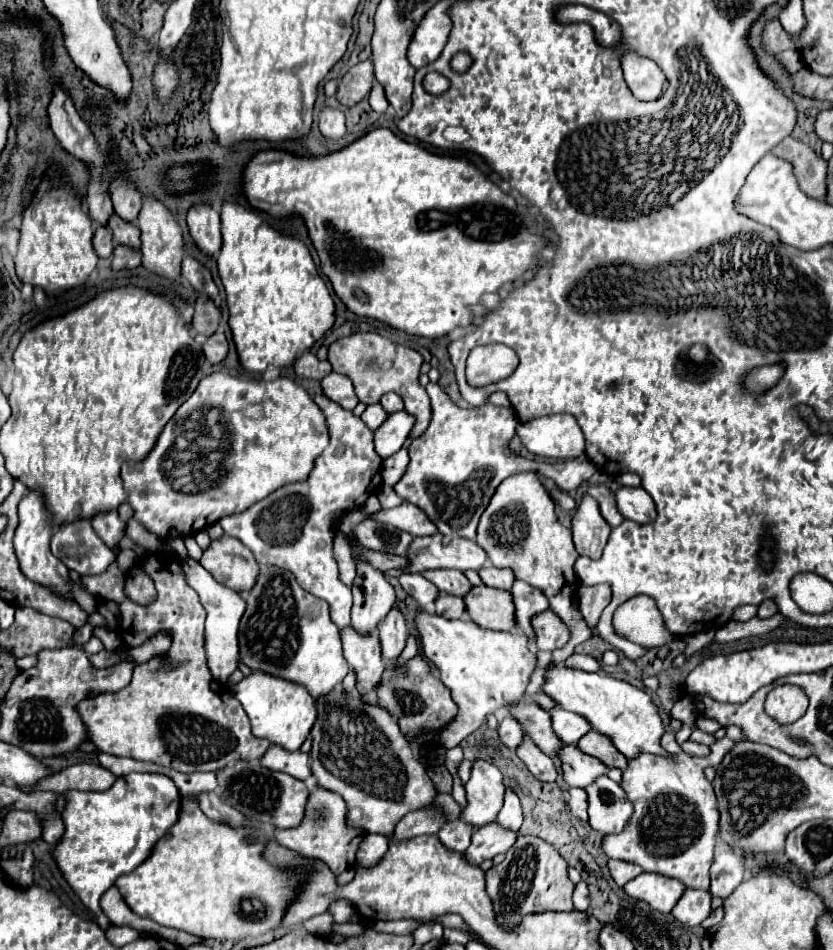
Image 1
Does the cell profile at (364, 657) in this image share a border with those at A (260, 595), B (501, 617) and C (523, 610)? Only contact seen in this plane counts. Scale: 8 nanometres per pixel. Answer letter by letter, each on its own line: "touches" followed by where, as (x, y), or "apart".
A: touches (343, 650)
B: apart
C: apart

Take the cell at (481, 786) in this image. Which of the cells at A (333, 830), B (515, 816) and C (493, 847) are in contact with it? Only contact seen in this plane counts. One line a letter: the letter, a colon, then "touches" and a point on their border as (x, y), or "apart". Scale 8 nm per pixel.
A: apart
B: touches (502, 804)
C: touches (486, 823)

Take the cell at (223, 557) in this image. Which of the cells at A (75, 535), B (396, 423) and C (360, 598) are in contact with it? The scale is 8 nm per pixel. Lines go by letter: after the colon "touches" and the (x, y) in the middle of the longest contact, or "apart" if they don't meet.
A: apart
B: apart
C: apart

